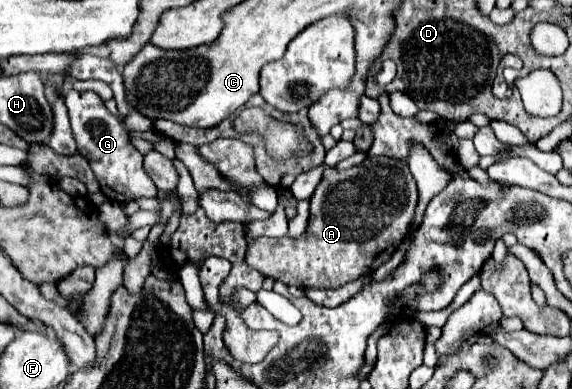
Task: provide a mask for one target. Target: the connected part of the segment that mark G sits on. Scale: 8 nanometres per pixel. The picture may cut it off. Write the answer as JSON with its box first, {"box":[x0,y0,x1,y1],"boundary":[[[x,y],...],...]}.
{"box":[66,91,156,197],"boundary":[[[68,91],[66,107],[70,115],[72,133],[78,143],[78,153],[84,155],[102,187],[110,187],[124,197],[156,197],[156,185],[150,181],[142,167],[142,155],[130,145],[128,131],[122,121],[110,115],[102,99],[94,91]]]}

